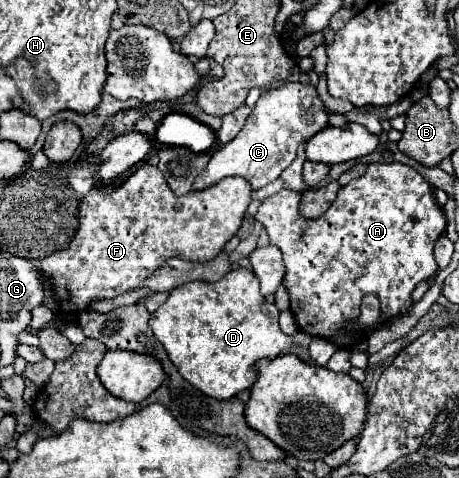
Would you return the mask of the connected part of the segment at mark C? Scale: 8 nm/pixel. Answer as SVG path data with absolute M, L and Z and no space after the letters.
M286 81L282 87L264 91L240 133L212 155L206 169L196 177L192 189L206 189L224 177L242 177L254 189L272 183L294 161L296 149L328 127L328 117L330 113L312 83Z

